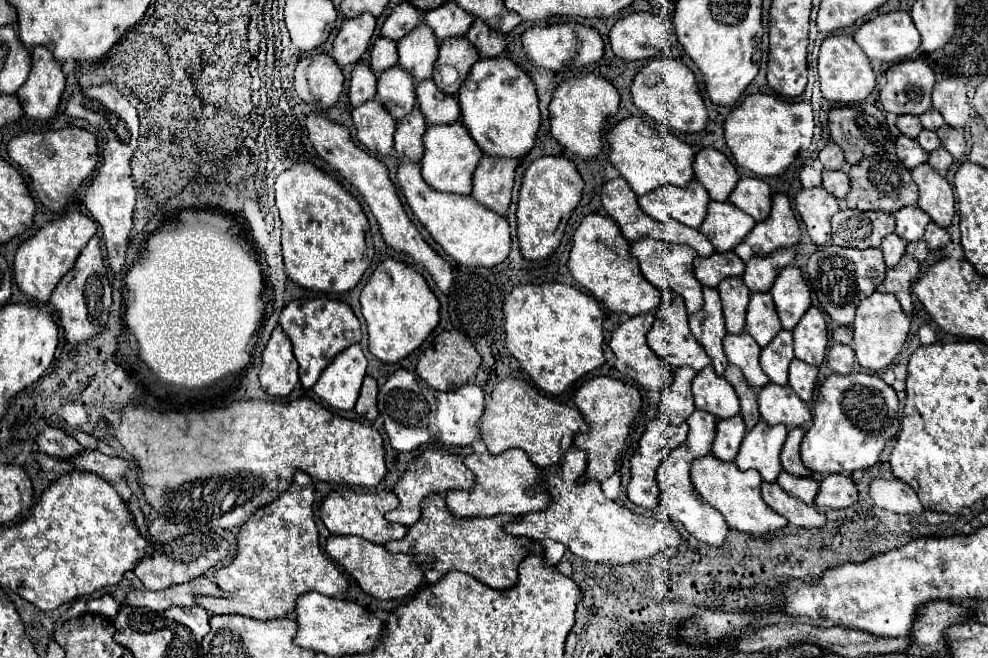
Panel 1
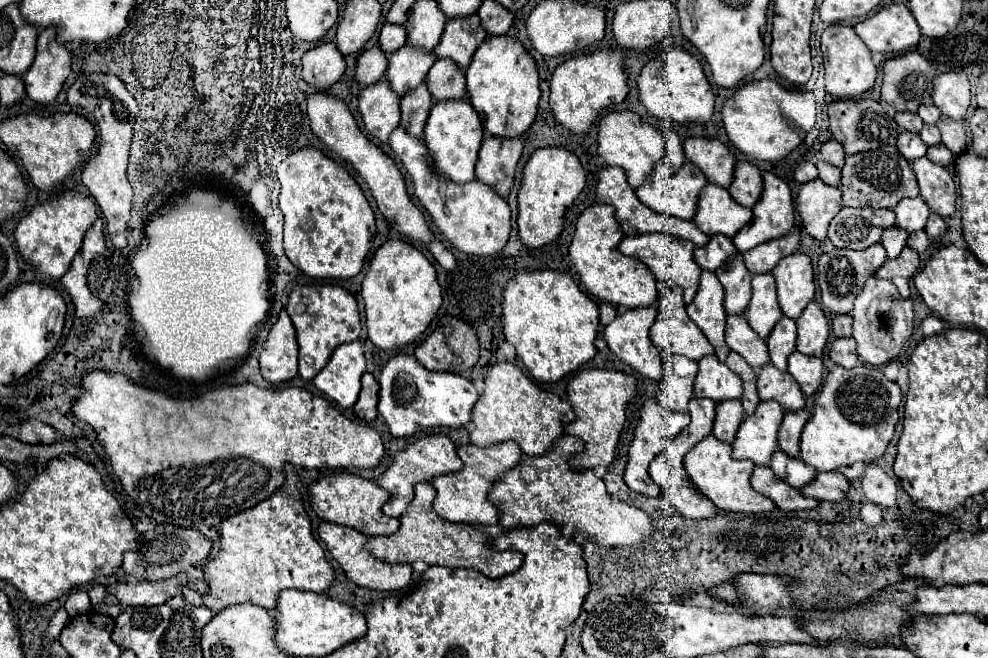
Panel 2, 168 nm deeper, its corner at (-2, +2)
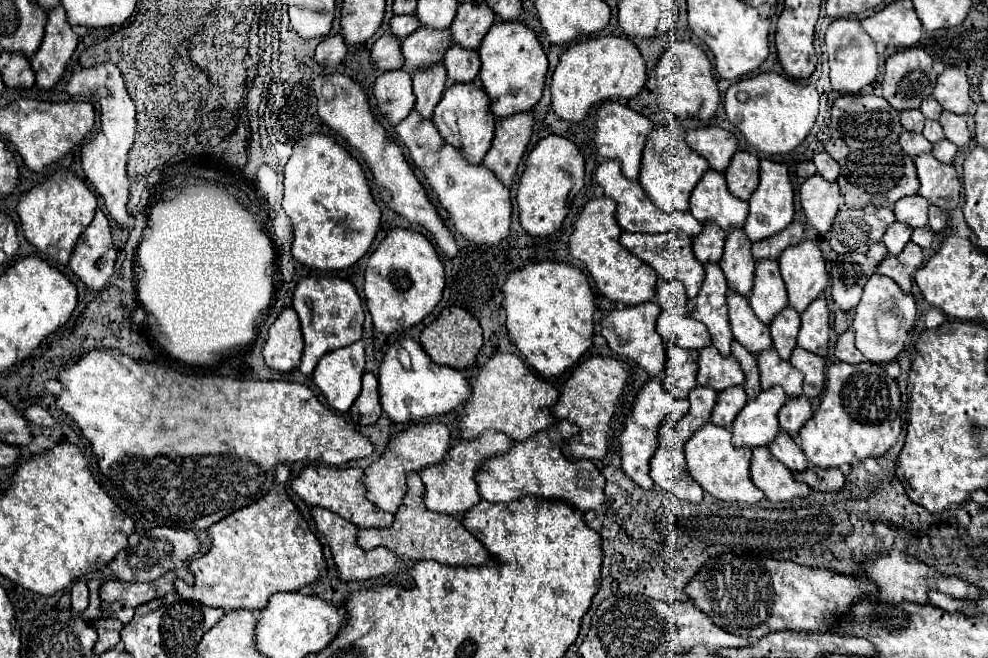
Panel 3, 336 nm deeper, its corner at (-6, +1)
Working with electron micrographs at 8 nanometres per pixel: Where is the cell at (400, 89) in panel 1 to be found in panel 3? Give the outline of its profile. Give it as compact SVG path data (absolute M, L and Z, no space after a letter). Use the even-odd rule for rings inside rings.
M421 25L403 43L405 71L413 73L419 67L435 65L443 59L445 51L451 47L451 29L431 29Z

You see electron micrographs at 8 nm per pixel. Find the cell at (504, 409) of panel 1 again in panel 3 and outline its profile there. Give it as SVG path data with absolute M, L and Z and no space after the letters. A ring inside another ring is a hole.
M499 353L491 357L481 369L471 387L471 397L463 407L463 417L459 421L459 431L463 439L477 439L481 431L493 429L509 435L513 441L529 439L541 429L551 427L555 421L551 407L555 405L559 393L555 387L537 377L519 355Z

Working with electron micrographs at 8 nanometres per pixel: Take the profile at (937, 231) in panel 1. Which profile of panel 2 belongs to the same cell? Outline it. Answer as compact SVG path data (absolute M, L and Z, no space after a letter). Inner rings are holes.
M931 214L931 216L929 216L929 222L927 222L927 226L925 226L927 236L929 236L929 238L943 236L943 234L945 234L945 230L947 230L947 226L945 226L943 218L941 218L941 216L937 216L937 214Z

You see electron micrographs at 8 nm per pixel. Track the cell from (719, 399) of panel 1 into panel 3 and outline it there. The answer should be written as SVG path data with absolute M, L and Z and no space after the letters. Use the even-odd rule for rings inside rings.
M709 345L699 349L699 371L697 385L713 387L715 391L723 391L733 385L743 385L743 371L733 355L721 357L721 353Z

